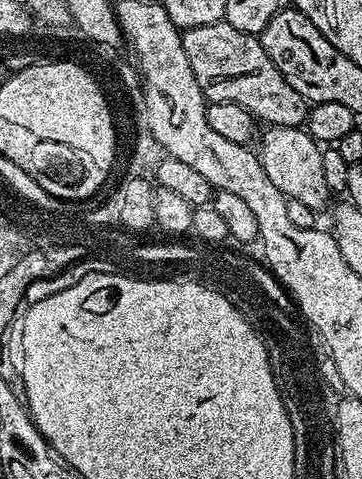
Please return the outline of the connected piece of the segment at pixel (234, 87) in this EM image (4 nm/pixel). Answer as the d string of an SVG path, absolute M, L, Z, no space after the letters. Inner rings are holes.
M217 21L208 27L187 29L182 33L184 55L192 63L192 75L200 83L200 91L207 102L231 101L244 107L259 121L266 121L267 126L283 125L298 127L305 122L308 103L276 71L276 63L268 59L261 40L253 33L236 31L225 21Z

